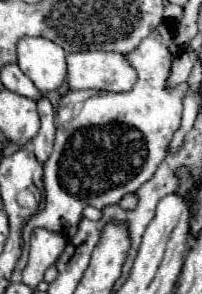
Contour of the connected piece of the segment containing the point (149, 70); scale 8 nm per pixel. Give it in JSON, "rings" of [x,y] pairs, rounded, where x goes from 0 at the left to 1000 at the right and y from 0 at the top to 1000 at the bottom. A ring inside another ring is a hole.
{"rings":[[[802,78],[762,99],[653,180],[644,214],[683,241],[683,276],[634,316],[515,310],[347,310],[297,337],[277,384],[277,480],[267,514],[218,554],[218,704],[129,759],[109,786],[109,874],[79,895],[79,929],[139,895],[149,793],[178,772],[218,779],[356,779],[406,745],[406,711],[465,697],[505,711],[584,690],[624,656],[663,656],[723,622],[772,568],[822,534],[832,486],[901,405],[901,330],[921,282],[871,310],[822,303],[822,269],[851,207],[891,167],[861,153],[842,85]]]}

